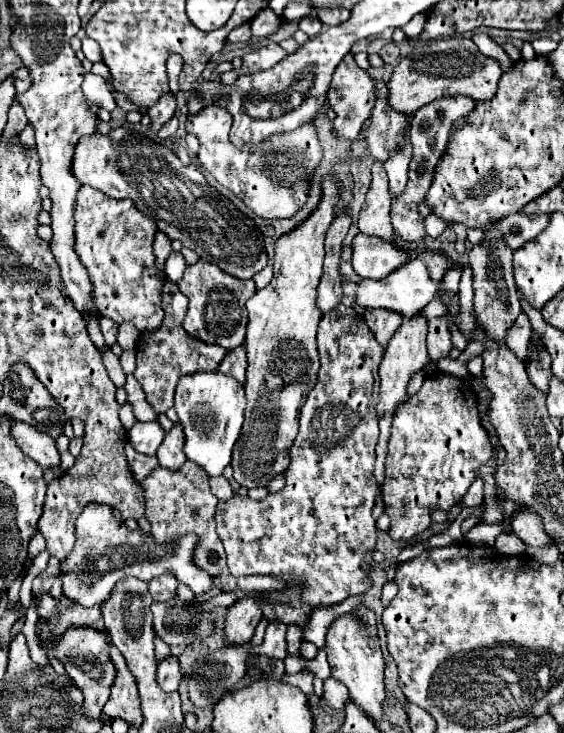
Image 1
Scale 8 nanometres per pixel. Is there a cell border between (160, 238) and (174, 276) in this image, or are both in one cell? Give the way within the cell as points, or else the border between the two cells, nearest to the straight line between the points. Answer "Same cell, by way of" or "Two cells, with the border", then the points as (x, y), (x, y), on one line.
Two cells, with the border (166, 279), (164, 265), (167, 261), (167, 258), (169, 257), (169, 254), (171, 254), (172, 251)

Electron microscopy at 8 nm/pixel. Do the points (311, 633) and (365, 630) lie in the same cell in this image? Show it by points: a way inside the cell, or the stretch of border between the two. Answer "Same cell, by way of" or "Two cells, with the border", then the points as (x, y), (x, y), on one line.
Two cells, with the border (324, 649), (326, 642), (325, 634), (327, 634), (329, 626), (337, 618), (341, 618), (347, 612), (351, 612), (351, 610), (362, 604)

